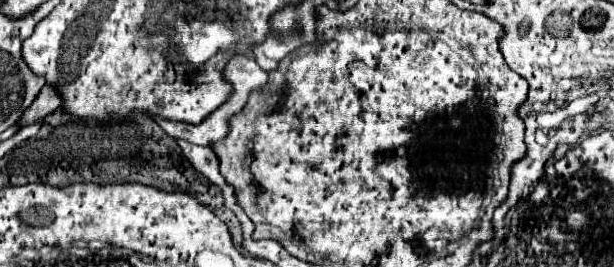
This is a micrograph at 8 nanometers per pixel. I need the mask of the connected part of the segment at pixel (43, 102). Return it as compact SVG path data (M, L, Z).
M44 86L40 90L40 94L36 96L36 100L32 102L32 106L28 110L24 110L24 114L18 120L18 128L30 126L34 122L38 122L38 118L42 120L44 116L48 116L50 112L54 112L56 108L60 108L60 96L56 94L56 90L52 90L52 86Z

